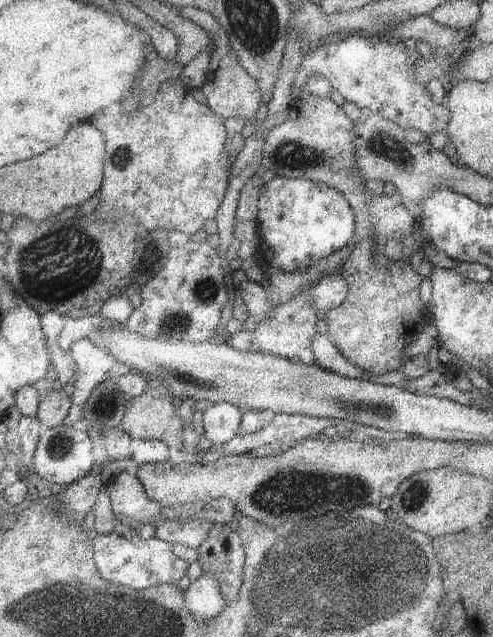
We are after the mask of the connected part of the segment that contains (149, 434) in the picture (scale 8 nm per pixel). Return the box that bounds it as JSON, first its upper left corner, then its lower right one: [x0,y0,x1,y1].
[122,388,183,450]

